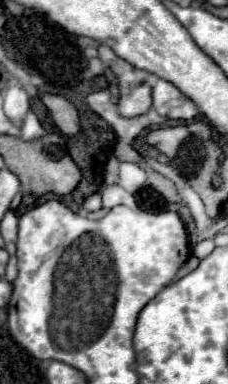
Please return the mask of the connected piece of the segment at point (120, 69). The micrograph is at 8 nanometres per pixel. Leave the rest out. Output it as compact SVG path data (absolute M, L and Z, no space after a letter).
M100 46L98 48L98 58L116 74L118 82L120 82L120 88L132 88L136 84L144 84L146 78L148 78L148 72L144 70L136 70L132 64L128 64L126 60L118 58L112 48L108 46Z

